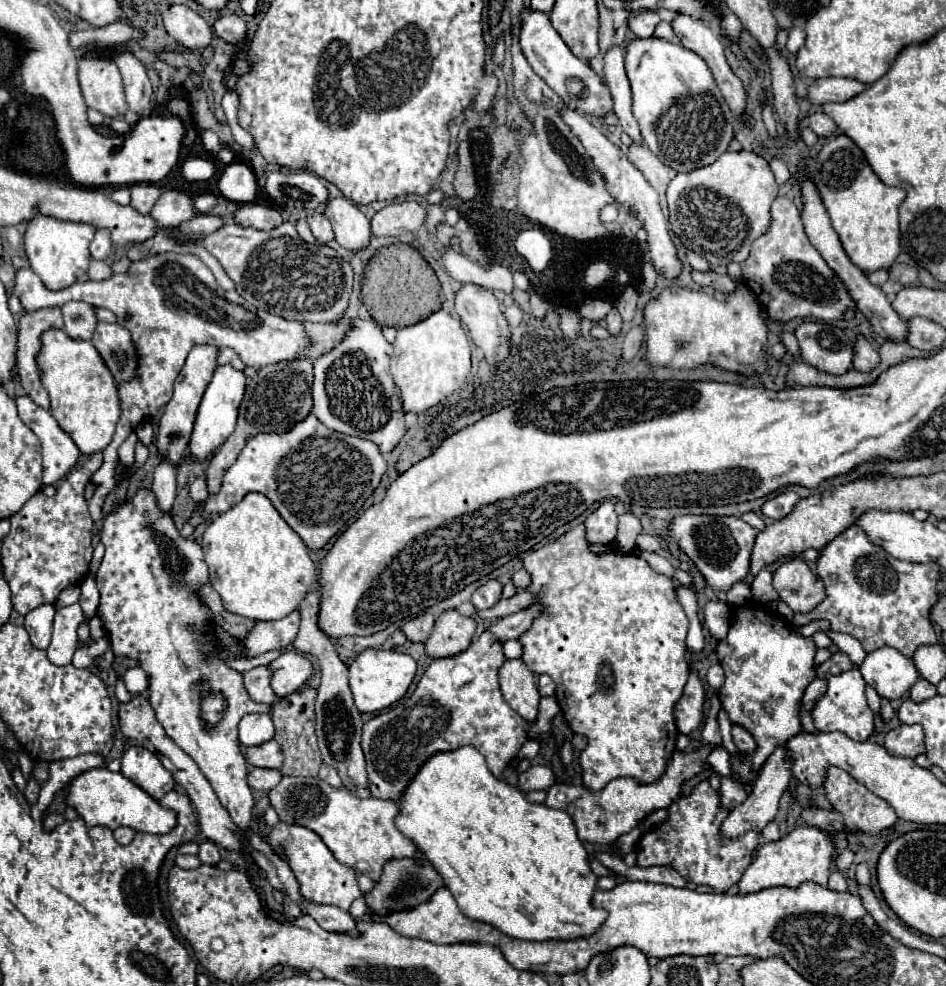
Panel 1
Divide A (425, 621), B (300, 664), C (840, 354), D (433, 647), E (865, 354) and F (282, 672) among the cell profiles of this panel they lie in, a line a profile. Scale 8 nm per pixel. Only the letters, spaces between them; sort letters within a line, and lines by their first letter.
A
B F
C
D
E

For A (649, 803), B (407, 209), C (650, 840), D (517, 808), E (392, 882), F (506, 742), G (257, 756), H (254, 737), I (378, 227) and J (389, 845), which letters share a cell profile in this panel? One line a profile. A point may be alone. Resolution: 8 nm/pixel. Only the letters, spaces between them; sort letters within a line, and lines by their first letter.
A
B I
C
D
E
F
G
H
J

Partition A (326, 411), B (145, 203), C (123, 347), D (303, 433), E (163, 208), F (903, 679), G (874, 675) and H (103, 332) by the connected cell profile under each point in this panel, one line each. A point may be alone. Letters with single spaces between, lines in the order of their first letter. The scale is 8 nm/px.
A
B
C H
D
E
F G

